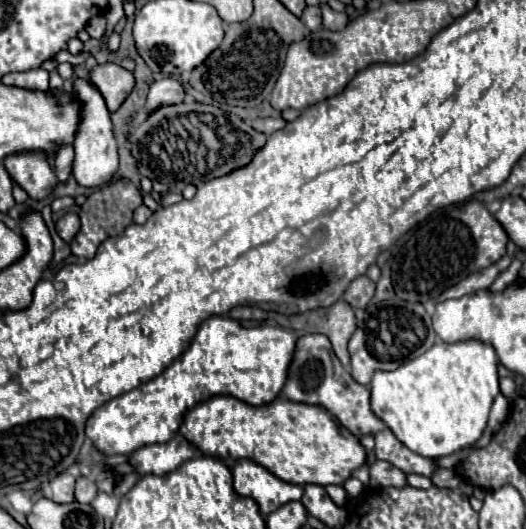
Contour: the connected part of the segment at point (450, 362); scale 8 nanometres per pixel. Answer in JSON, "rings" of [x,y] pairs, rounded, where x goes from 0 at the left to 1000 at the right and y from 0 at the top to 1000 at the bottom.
{"rings":[[[914,643],[823,650],[797,677],[751,699],[717,699],[705,718],[705,771],[789,858],[854,862],[903,839],[926,809],[930,775],[949,745],[945,669]]]}

